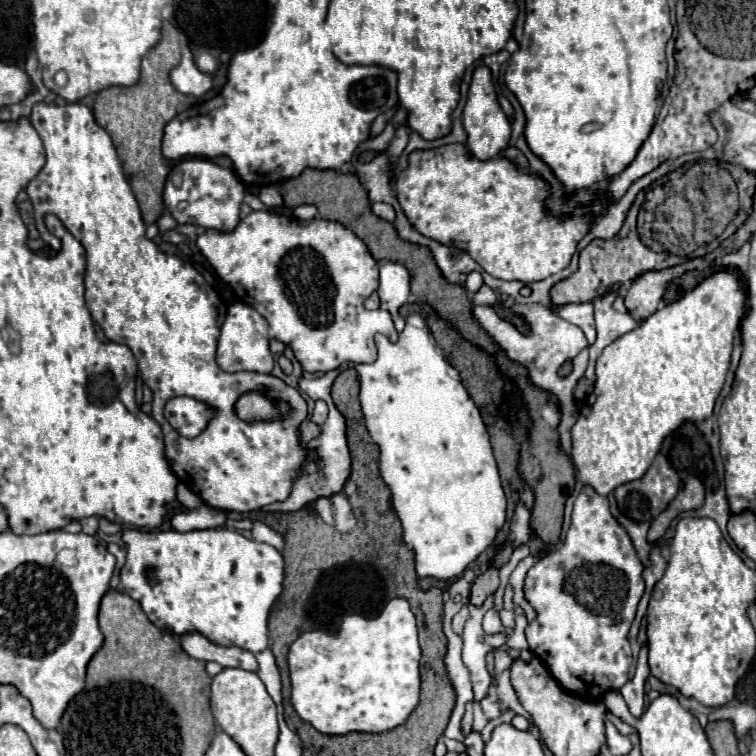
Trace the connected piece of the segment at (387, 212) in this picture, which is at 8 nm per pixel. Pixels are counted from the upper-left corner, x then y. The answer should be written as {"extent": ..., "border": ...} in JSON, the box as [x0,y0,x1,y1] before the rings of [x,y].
{"extent":[373,202,395,222],"border":[[[385,202],[373,204],[373,212],[375,212],[379,218],[383,218],[383,220],[389,220],[389,222],[395,220],[395,210],[393,210],[391,204],[385,204]]]}

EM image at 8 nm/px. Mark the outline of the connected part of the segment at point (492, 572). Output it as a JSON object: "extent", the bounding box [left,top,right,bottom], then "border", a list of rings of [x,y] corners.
{"extent":[469,568,499,606],"border":[[[489,568],[485,574],[481,574],[473,586],[471,586],[471,596],[469,602],[473,606],[481,606],[489,594],[493,594],[499,588],[499,570],[497,568]]]}

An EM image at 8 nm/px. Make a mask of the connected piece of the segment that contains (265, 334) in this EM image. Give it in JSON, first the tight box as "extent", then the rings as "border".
{"extent":[217,302,274,372],"border":[[[235,302],[229,306],[219,336],[217,364],[225,372],[237,372],[237,370],[271,372],[273,370],[274,358],[269,350],[269,324],[255,308],[243,302]]]}

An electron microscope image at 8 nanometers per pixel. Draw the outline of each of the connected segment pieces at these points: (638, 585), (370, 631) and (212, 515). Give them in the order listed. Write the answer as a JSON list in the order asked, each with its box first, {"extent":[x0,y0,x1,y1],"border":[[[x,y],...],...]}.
[{"extent":[525,486,643,700],"border":[[[583,486],[573,506],[565,542],[549,548],[525,578],[525,596],[537,610],[535,622],[531,622],[525,630],[531,652],[543,660],[553,678],[559,680],[565,690],[583,696],[583,700],[601,700],[601,692],[619,690],[629,680],[631,648],[627,632],[635,618],[643,590],[643,564],[627,530],[617,518],[613,518],[607,496],[597,494],[591,486]]]},{"extent":[289,598,419,734],"border":[[[391,598],[377,616],[347,614],[339,620],[337,630],[319,628],[303,632],[289,648],[289,676],[291,676],[291,704],[301,720],[309,722],[323,734],[349,732],[387,732],[411,716],[419,704],[419,638],[417,620],[405,598]]]},{"extent":[171,504,227,532],"border":[[[203,504],[199,508],[195,508],[195,510],[185,512],[185,514],[175,514],[171,518],[171,526],[177,528],[179,532],[189,532],[189,530],[203,530],[203,528],[223,526],[225,520],[227,520],[225,512]]]}]

